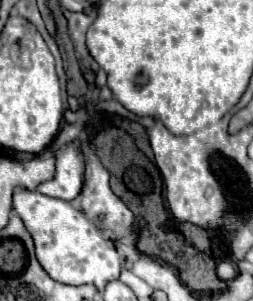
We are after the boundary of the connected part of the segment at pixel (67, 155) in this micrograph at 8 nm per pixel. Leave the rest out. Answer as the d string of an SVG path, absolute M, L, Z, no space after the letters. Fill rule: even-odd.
M62 146L56 152L56 174L50 182L36 188L44 196L74 200L82 190L82 158L74 146Z

